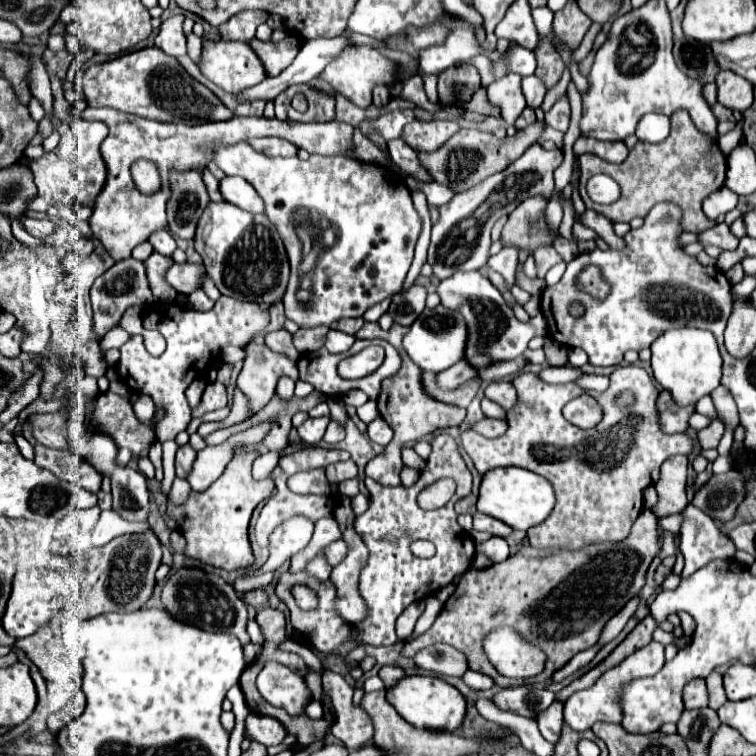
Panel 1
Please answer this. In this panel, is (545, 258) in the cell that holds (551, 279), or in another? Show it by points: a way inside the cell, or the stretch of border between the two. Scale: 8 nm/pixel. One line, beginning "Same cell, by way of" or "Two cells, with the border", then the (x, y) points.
Two cells, with the border (544, 280), (547, 272), (552, 267), (555, 267), (559, 262), (562, 261)

